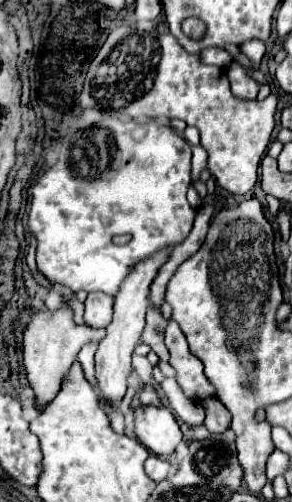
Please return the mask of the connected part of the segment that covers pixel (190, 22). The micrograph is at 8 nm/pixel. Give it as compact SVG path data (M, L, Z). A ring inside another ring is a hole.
M187 18L182 23L182 30L187 36L200 40L206 31L206 25L198 18Z

